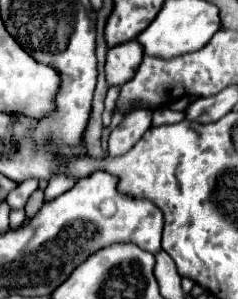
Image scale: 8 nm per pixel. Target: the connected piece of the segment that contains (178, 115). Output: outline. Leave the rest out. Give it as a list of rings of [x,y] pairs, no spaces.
[[[159,108],[159,110],[153,112],[153,122],[151,122],[151,126],[157,128],[157,126],[161,126],[161,124],[175,124],[175,122],[181,122],[183,118],[185,118],[183,112],[173,112],[173,110],[169,110],[169,108]]]

